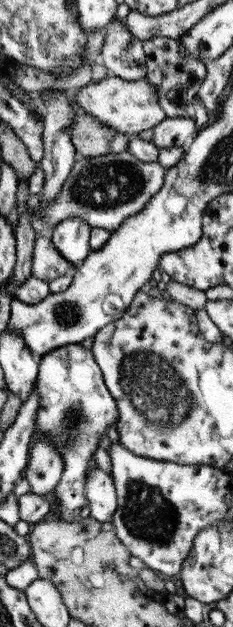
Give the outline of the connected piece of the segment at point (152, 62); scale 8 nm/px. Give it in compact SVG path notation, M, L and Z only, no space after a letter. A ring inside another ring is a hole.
M157 37L143 42L146 54L147 80L157 87L158 104L168 118L189 118L196 120L194 97L198 95L207 71L205 62L196 56L189 58L183 54L181 42L178 39Z

